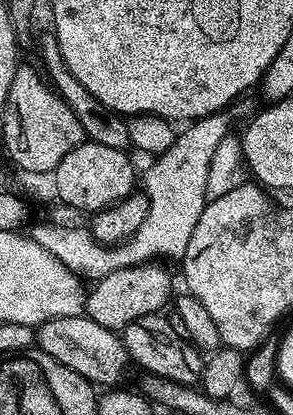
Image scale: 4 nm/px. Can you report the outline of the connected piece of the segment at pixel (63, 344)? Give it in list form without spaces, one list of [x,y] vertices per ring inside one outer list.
[[[86,314],[74,315],[73,317],[57,317],[56,319],[50,319],[49,321],[45,321],[44,323],[39,324],[37,328],[37,347],[38,350],[44,351],[46,355],[49,357],[53,357],[53,361],[57,361],[61,365],[65,366],[66,369],[73,369],[73,372],[79,373],[81,377],[85,378],[92,385],[98,385],[100,388],[103,387],[111,387],[114,388],[116,385],[114,383],[119,383],[123,379],[123,374],[127,371],[127,365],[129,366],[129,358],[127,356],[126,345],[123,344],[122,338],[116,332],[110,331],[102,325],[97,325],[97,322],[93,321]]]

